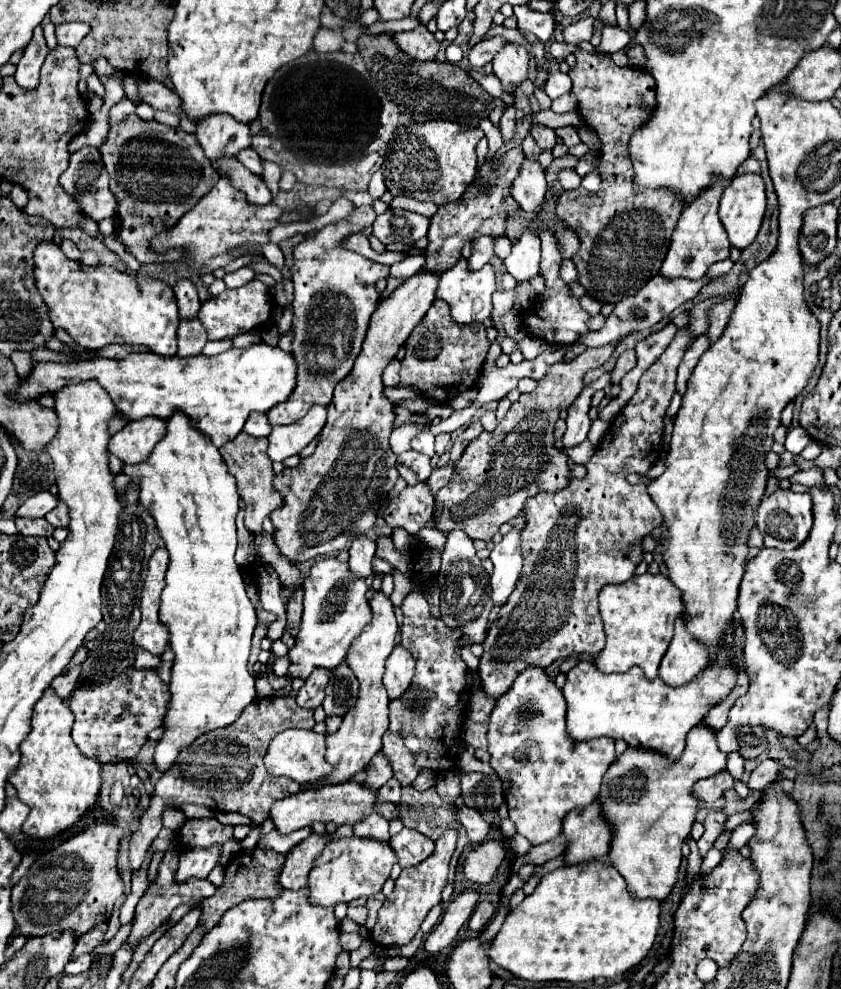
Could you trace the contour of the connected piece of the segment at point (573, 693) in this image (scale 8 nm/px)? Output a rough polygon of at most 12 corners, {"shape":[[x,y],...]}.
{"shape":[[733,639],[683,687],[579,661],[573,739],[623,739],[677,761],[737,681]]}

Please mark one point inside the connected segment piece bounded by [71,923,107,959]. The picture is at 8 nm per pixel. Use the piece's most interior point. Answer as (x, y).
(89, 941)

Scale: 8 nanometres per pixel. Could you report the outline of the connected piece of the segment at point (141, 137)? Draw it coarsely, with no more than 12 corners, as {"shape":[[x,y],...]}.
{"shape":[[129,115],[99,153],[139,263],[219,181],[197,137]]}

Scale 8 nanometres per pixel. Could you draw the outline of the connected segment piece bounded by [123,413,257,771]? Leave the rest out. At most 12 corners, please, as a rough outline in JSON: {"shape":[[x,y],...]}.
{"shape":[[183,413],[141,485],[169,553],[153,763],[255,701],[239,493]]}

